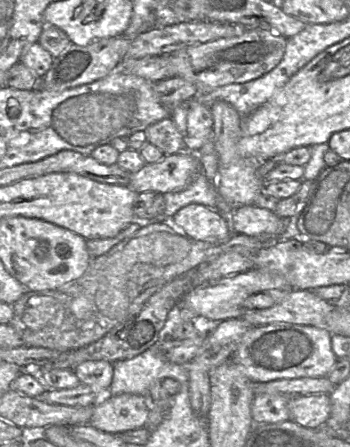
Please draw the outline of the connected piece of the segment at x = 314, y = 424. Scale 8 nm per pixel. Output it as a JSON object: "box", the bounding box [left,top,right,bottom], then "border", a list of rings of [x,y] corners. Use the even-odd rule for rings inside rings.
{"box":[288,393,331,428],"border":[[[319,393],[291,398],[288,403],[290,420],[307,428],[321,428],[331,413],[329,394]]]}

